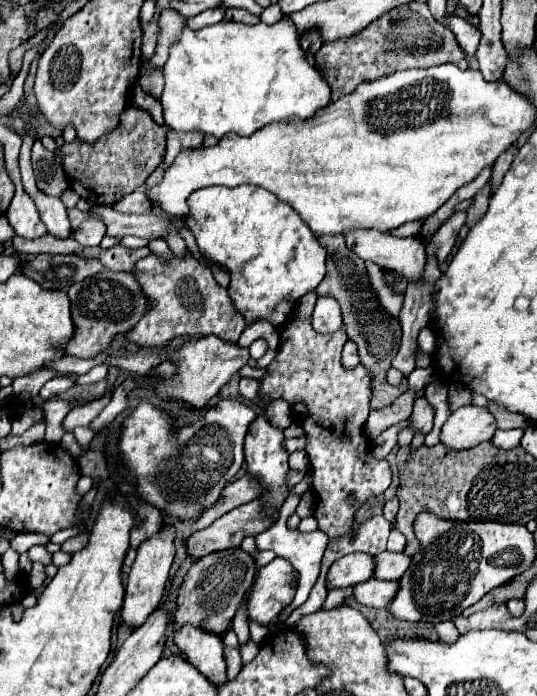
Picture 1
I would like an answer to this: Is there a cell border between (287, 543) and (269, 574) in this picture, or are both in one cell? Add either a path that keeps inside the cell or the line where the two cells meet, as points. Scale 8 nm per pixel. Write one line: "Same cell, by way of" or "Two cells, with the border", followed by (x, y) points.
Two cells, with the border (277, 556), (287, 559), (287, 562), (290, 562), (291, 566), (298, 572), (294, 600), (284, 611)

